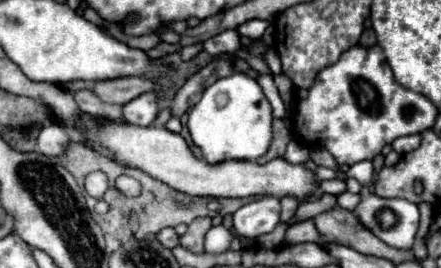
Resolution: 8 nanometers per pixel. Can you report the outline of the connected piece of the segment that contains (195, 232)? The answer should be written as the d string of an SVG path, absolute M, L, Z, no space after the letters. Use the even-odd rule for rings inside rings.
M198 217L188 225L188 231L180 237L180 243L192 251L204 251L204 235L206 231L212 227L212 219L210 217ZM192 243L198 243L200 249L196 249Z

